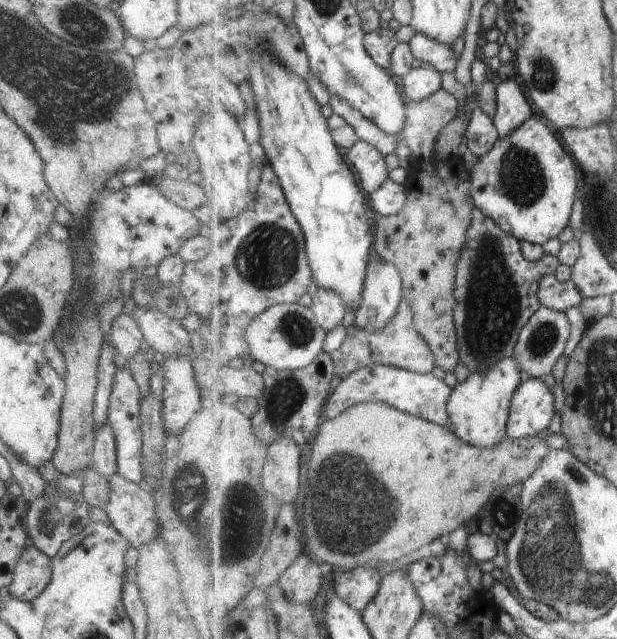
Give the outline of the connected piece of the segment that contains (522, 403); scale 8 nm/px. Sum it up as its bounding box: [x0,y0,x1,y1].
[508,377,556,439]

